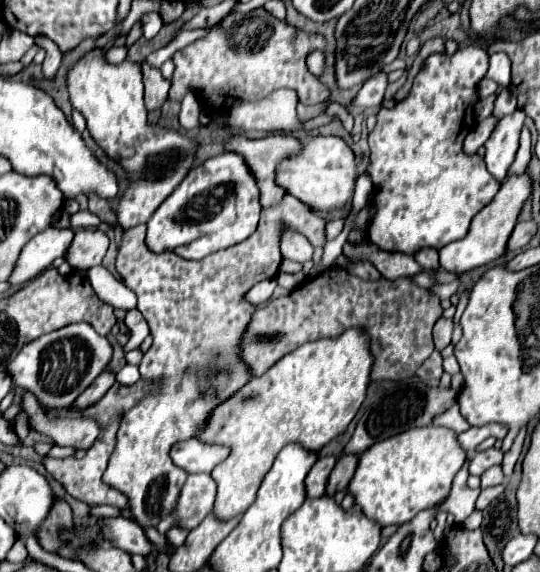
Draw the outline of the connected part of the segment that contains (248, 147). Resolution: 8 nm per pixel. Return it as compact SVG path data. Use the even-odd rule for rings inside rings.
M234 135L226 139L224 151L232 151L244 157L244 163L260 189L260 205L268 207L280 201L286 193L274 183L276 165L300 149L300 141L292 135L268 135L264 139L246 139Z

